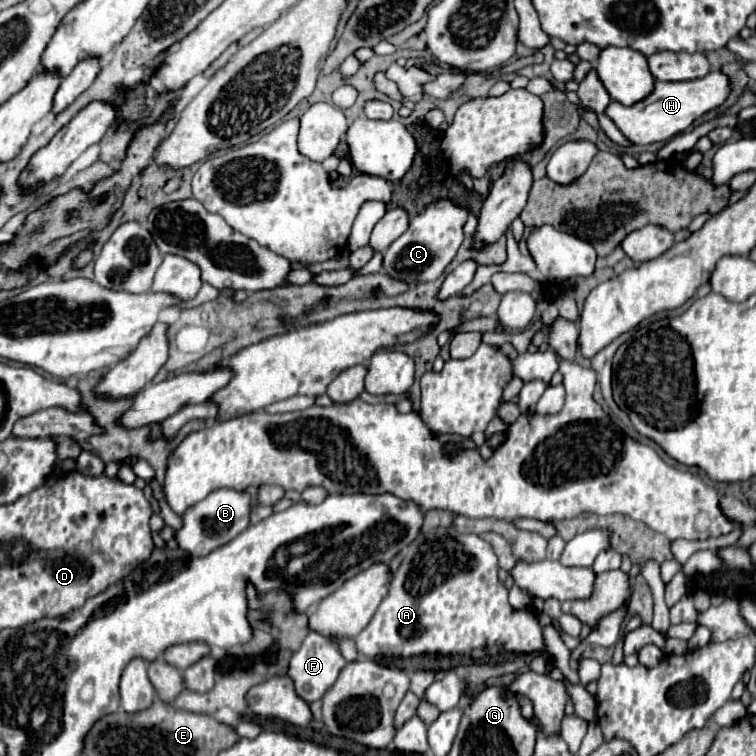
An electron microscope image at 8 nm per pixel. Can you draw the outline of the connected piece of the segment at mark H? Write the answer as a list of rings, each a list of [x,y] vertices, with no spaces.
[[[721,70],[709,72],[697,80],[685,82],[655,82],[655,90],[645,100],[633,106],[621,106],[611,102],[605,108],[605,114],[615,122],[615,126],[623,132],[623,136],[633,144],[653,144],[653,142],[667,142],[673,136],[685,132],[697,118],[707,114],[709,110],[721,106],[731,94],[731,78]]]

